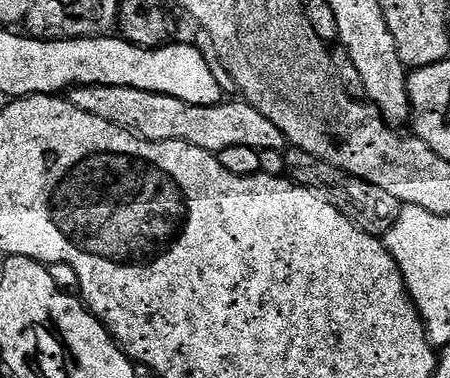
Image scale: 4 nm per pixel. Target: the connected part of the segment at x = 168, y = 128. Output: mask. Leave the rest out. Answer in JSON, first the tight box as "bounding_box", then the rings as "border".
{"bounding_box":[67,86,287,155],"border":[[[78,86],[68,91],[67,101],[75,104],[75,108],[99,116],[99,120],[107,120],[107,124],[115,124],[115,128],[148,142],[179,140],[215,155],[227,148],[284,151],[287,146],[283,132],[279,132],[263,112],[244,100],[222,100],[216,106],[200,106],[159,92],[143,92],[139,88]]]}

